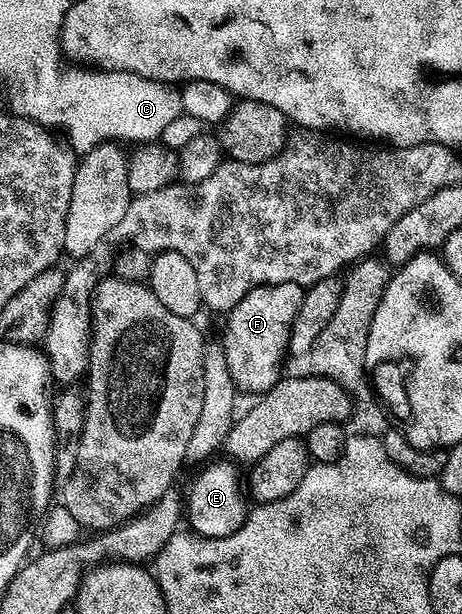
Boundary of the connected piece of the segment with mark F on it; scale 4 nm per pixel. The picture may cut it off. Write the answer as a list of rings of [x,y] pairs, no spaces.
[[[270,283],[247,293],[247,297],[228,312],[223,350],[227,369],[238,392],[250,391],[257,397],[270,391],[282,378],[281,362],[287,359],[291,329],[304,296],[305,288],[294,283]]]

